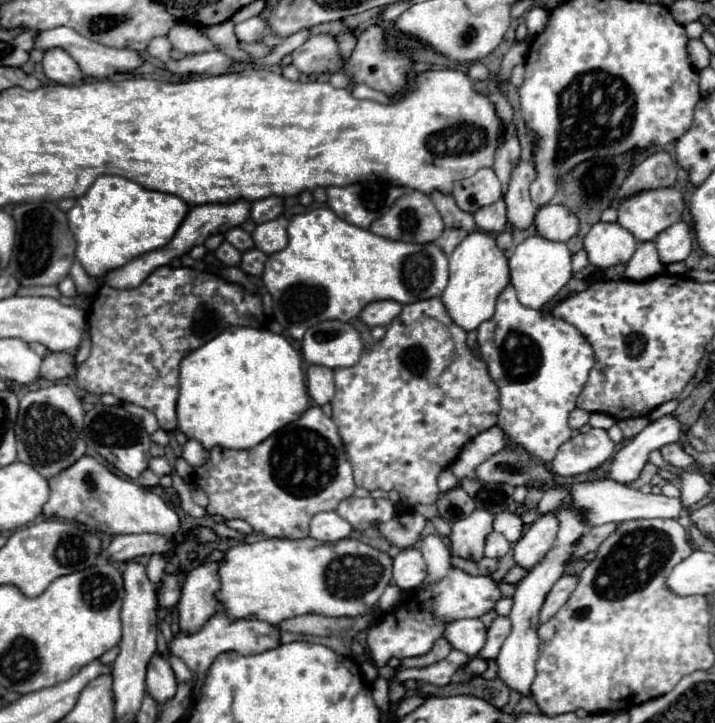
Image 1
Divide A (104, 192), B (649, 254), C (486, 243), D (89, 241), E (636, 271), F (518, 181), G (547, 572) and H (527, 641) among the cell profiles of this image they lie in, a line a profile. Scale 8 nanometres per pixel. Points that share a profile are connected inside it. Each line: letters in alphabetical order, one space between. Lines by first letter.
A D
B E
C
F
G H

